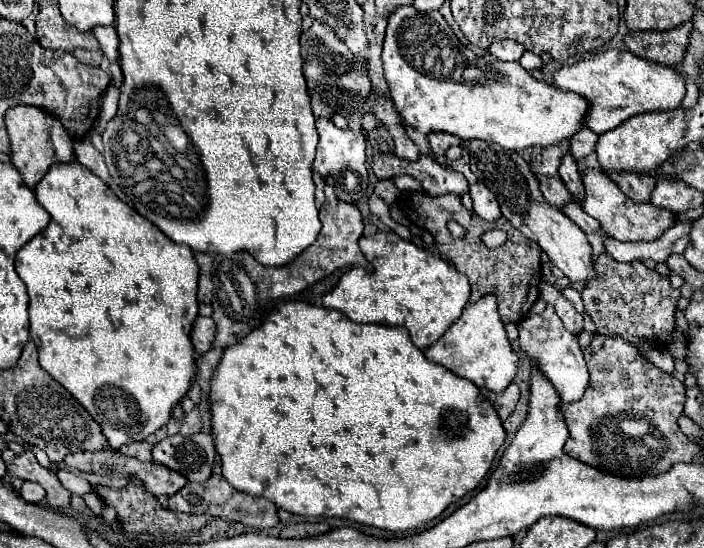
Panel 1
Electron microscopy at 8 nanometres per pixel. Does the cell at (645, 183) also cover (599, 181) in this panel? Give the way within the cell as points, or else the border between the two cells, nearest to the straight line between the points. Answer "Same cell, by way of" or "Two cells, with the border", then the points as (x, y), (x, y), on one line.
Two cells, with the border (609, 174), (610, 179), (613, 179), (616, 182), (616, 185), (630, 199), (632, 199), (632, 201), (635, 201), (636, 203), (649, 202)

